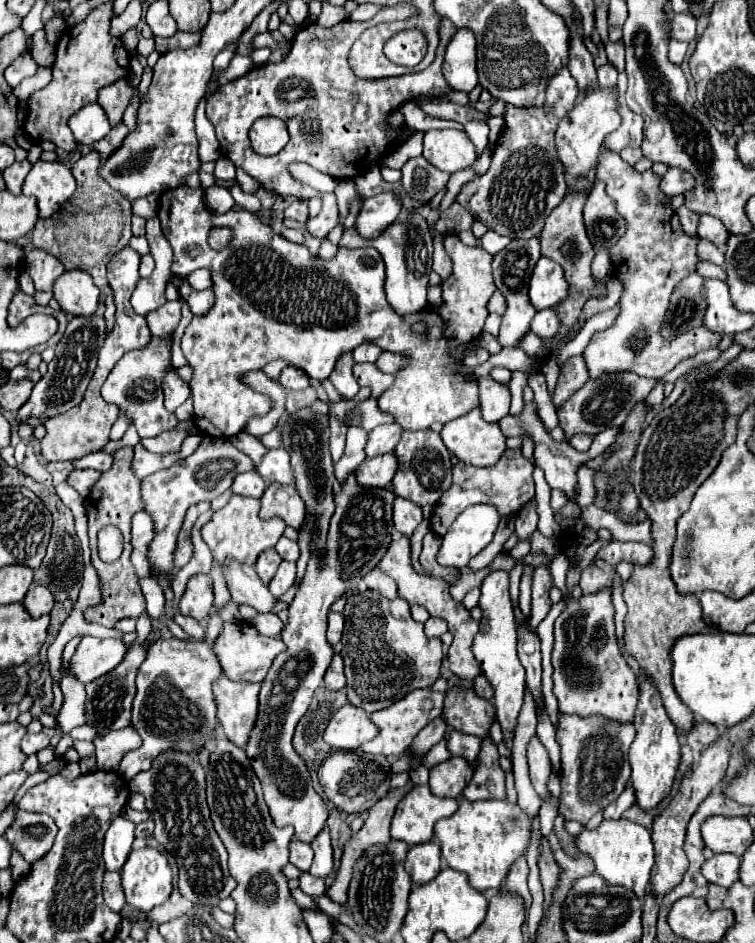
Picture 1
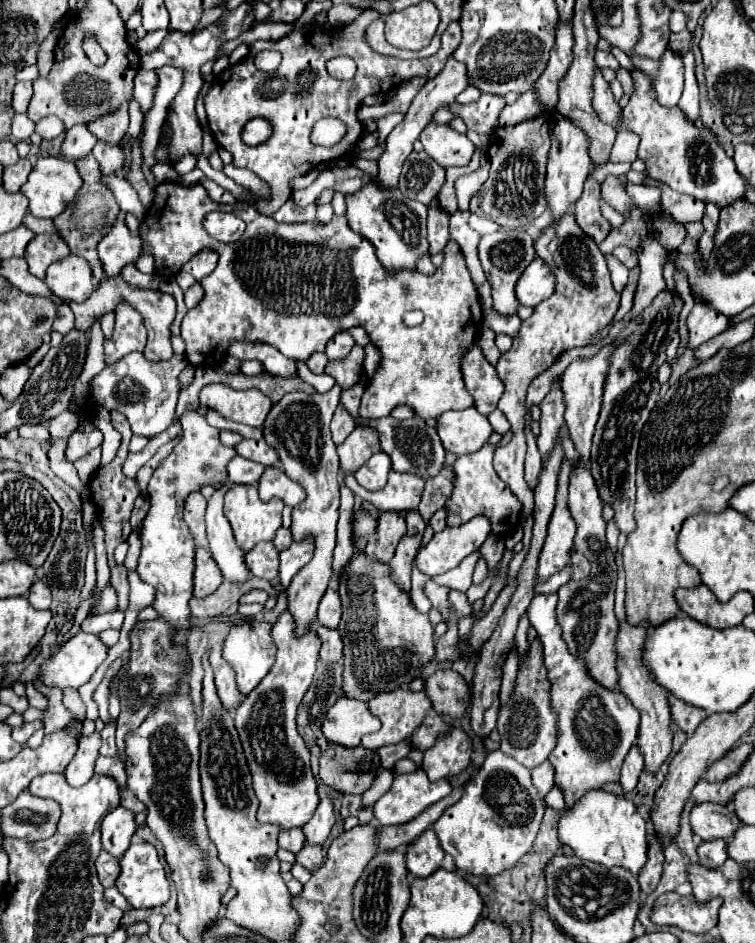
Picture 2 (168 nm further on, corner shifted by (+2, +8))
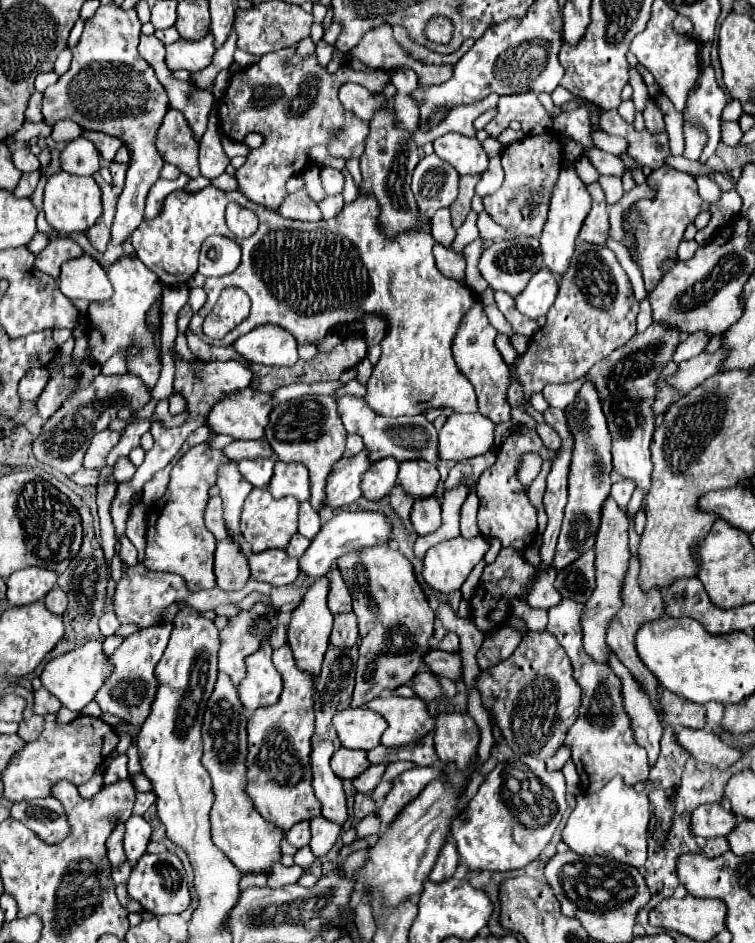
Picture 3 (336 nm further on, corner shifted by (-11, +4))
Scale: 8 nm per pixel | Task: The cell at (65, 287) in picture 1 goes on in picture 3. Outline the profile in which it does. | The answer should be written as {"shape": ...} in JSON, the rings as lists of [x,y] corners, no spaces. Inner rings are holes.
{"shape":[[[81,255],[61,265],[59,289],[69,299],[105,301],[113,295],[105,269],[89,255]]]}

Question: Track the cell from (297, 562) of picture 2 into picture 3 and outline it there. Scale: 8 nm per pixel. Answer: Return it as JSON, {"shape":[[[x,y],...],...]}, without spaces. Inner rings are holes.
{"shape":[[[341,511],[331,521],[321,525],[321,531],[317,533],[317,537],[311,541],[309,549],[299,559],[301,571],[305,575],[309,575],[311,579],[319,579],[335,565],[335,561],[341,555],[345,555],[353,549],[357,551],[363,547],[387,543],[391,539],[391,531],[393,531],[393,525],[383,511]]]}

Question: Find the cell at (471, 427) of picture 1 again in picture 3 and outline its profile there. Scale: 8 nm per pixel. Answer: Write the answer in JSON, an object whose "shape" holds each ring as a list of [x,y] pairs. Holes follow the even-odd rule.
{"shape":[[[481,413],[451,415],[439,431],[437,453],[445,461],[463,461],[483,455],[493,445],[495,423]]]}

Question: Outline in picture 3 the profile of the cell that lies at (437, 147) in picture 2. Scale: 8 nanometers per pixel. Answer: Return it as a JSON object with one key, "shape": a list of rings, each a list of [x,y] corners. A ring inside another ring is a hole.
{"shape":[[[447,133],[433,141],[437,157],[455,167],[459,175],[479,175],[487,169],[489,157],[481,143],[461,133]]]}

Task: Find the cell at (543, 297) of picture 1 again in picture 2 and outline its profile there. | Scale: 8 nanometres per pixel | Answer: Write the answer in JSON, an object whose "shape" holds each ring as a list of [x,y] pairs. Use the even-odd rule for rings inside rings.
{"shape":[[[536,257],[526,271],[522,273],[522,277],[516,283],[516,297],[520,301],[520,305],[524,307],[536,307],[540,301],[548,299],[556,289],[556,277],[552,273],[552,269],[540,259]]]}

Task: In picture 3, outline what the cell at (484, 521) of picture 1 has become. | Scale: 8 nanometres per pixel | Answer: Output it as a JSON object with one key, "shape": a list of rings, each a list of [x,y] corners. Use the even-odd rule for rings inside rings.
{"shape":[[[479,535],[475,539],[455,537],[431,547],[423,559],[423,579],[435,593],[461,589],[471,569],[483,559],[489,545]]]}

